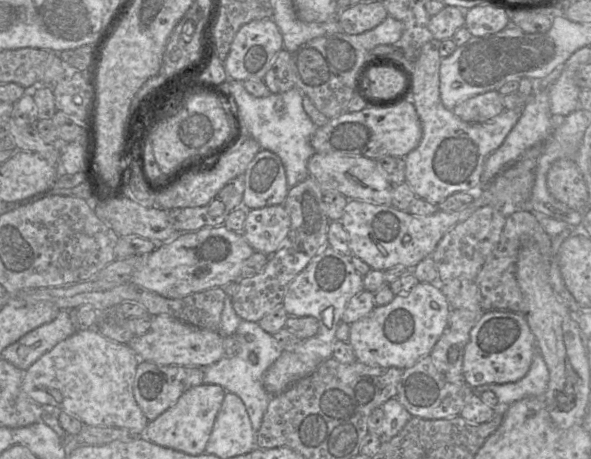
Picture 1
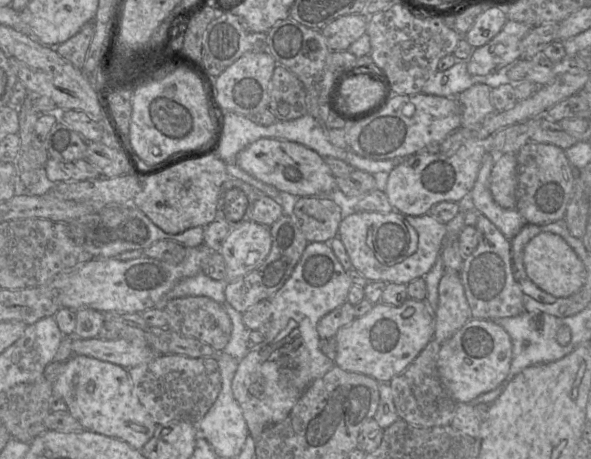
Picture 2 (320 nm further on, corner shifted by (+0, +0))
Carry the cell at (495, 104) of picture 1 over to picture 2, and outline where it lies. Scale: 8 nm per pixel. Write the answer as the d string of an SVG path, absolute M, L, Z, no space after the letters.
M477 83L457 96L461 107L461 127L477 124L495 111L490 101L491 89L486 84Z

